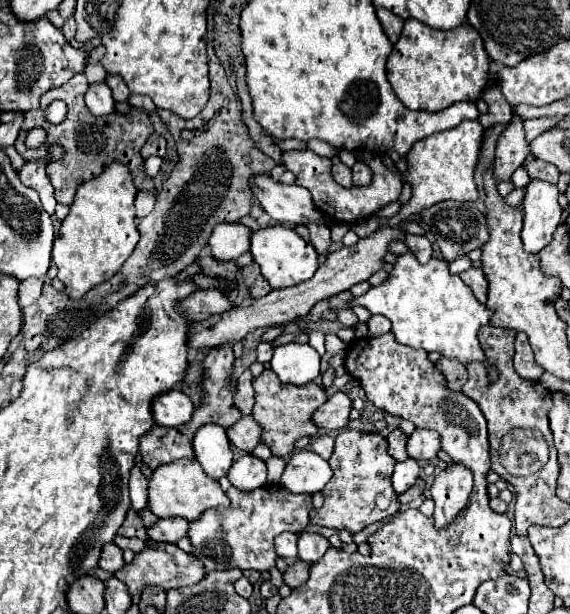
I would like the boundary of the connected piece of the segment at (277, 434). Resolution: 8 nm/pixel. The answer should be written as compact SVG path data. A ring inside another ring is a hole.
M265 369L259 377L253 379L253 389L255 389L253 417L263 427L261 441L265 445L269 445L269 449L273 451L275 457L285 459L287 455L291 455L297 439L301 439L305 435L309 435L309 437L317 435L319 427L313 423L313 413L327 401L323 387L319 387L317 383L307 383L301 387L283 385L277 379L275 371Z

